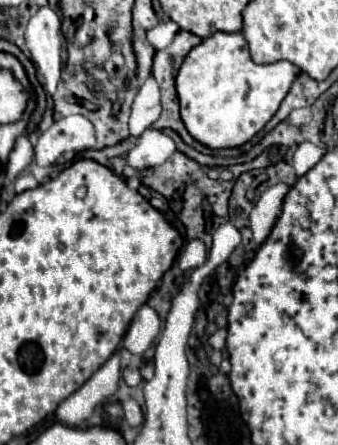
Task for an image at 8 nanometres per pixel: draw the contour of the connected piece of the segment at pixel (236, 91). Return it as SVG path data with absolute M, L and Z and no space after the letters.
M216 32L214 36L202 40L190 54L184 58L180 72L176 76L176 92L180 98L180 116L188 128L188 132L202 142L204 146L218 150L218 148L236 148L248 142L256 132L260 132L266 122L276 114L280 102L288 94L298 70L292 62L280 60L274 64L254 64L250 58L248 42L240 32Z

